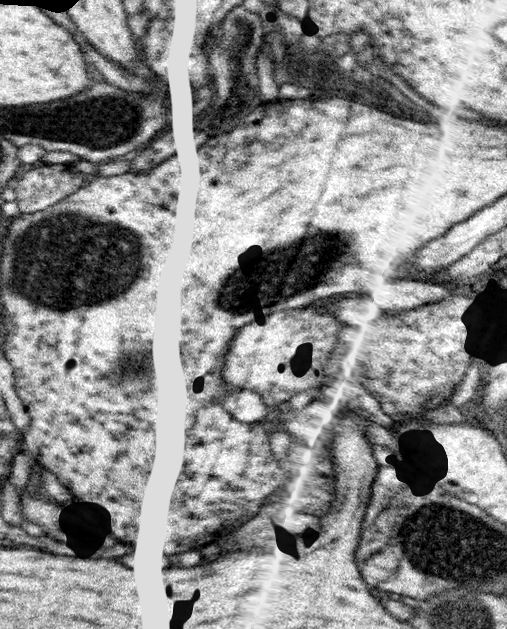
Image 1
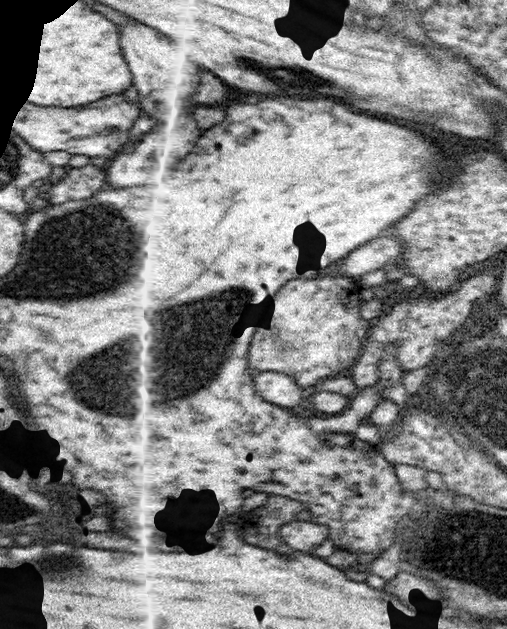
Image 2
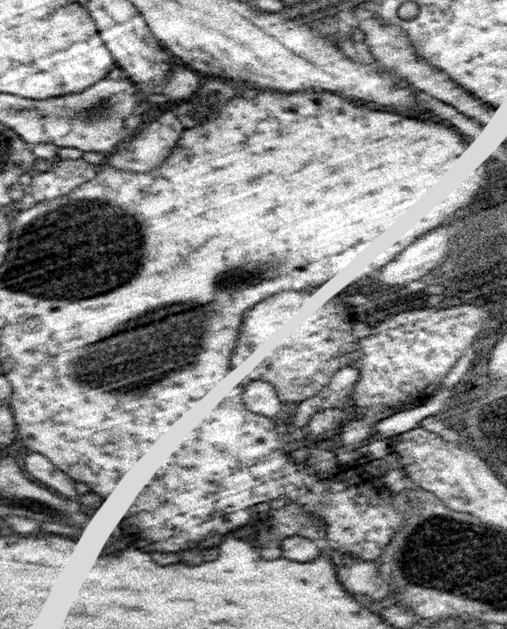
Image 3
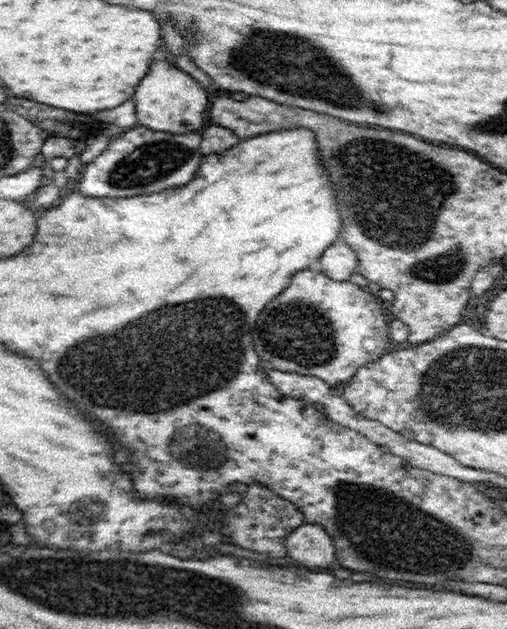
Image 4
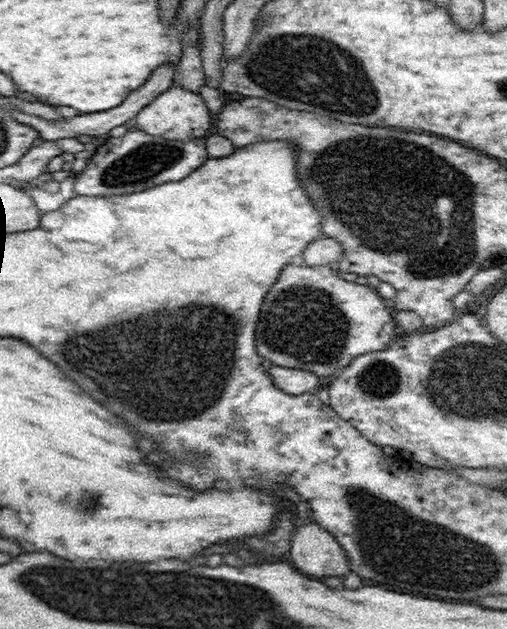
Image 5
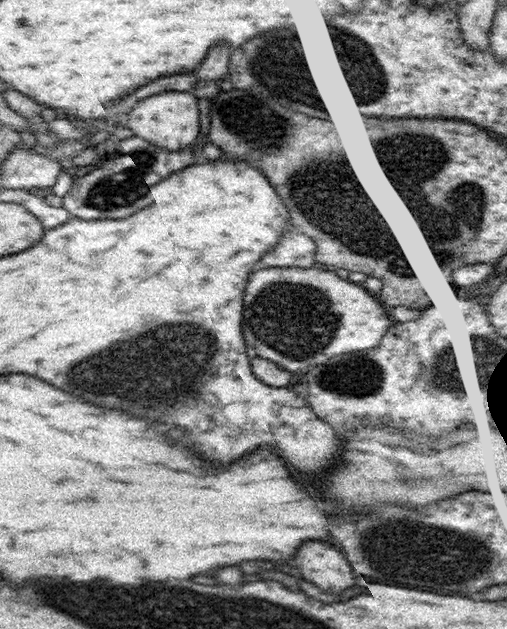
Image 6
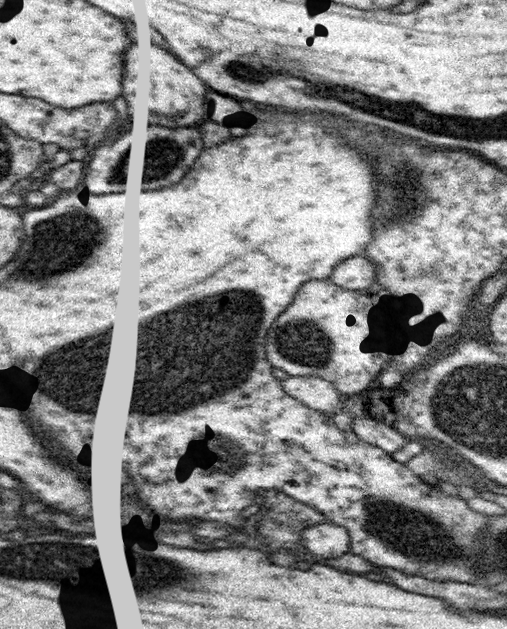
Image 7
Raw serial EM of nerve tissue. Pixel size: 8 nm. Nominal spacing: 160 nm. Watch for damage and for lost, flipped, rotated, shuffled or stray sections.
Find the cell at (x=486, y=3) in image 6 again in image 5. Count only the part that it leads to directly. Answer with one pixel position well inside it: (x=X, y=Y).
(x=466, y=4)

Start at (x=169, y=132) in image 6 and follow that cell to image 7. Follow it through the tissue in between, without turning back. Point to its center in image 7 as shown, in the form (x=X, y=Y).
(x=170, y=94)

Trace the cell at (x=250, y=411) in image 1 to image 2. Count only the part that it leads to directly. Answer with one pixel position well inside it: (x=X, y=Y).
(x=272, y=387)

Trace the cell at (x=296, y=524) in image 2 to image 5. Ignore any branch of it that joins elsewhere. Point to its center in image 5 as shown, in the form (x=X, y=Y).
(x=314, y=551)

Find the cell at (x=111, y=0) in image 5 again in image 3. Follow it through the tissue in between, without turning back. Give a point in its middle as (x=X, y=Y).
(x=19, y=36)

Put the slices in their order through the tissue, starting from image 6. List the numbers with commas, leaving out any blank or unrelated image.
6, 5, 4, 7, 2, 3, 1

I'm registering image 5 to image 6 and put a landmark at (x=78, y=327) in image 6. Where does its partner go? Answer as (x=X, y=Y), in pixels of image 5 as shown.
(x=83, y=304)

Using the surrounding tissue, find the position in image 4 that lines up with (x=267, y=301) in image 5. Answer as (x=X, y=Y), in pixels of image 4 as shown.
(x=266, y=301)

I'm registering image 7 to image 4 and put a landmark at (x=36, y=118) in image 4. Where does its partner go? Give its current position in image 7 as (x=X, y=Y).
(x=27, y=116)

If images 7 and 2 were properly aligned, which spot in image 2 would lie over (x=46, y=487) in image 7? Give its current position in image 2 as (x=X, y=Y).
(x=58, y=493)

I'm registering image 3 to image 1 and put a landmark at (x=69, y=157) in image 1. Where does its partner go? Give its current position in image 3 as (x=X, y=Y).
(x=80, y=148)

